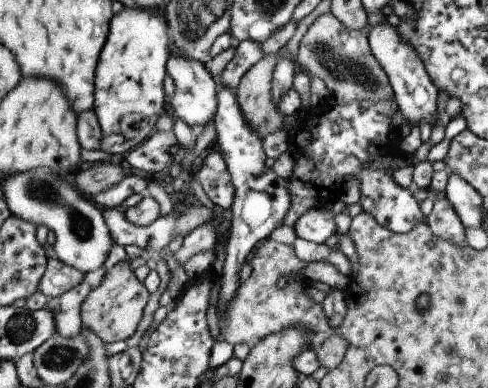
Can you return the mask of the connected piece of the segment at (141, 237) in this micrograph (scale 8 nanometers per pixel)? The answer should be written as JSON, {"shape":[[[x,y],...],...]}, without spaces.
{"shape":[[[188,199],[188,201],[185,204],[180,205],[178,209],[174,207],[168,215],[160,217],[157,221],[154,221],[154,223],[148,226],[132,224],[126,218],[124,210],[120,208],[104,208],[102,215],[104,215],[108,229],[111,230],[112,238],[115,239],[116,244],[123,247],[135,245],[145,249],[146,251],[152,250],[162,254],[162,249],[164,249],[164,247],[168,247],[168,245],[170,245],[170,243],[172,243],[178,235],[182,235],[182,237],[189,237],[190,233],[192,233],[196,227],[200,227],[203,223],[210,222],[215,216],[215,211],[214,209],[207,207],[204,202],[198,203]]]}

